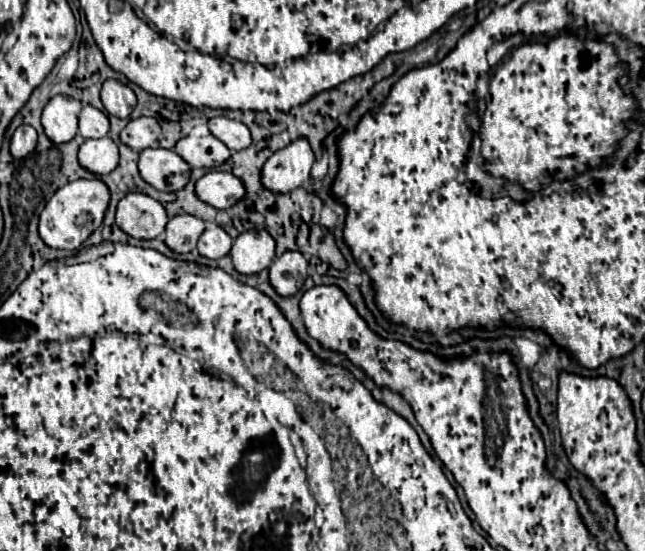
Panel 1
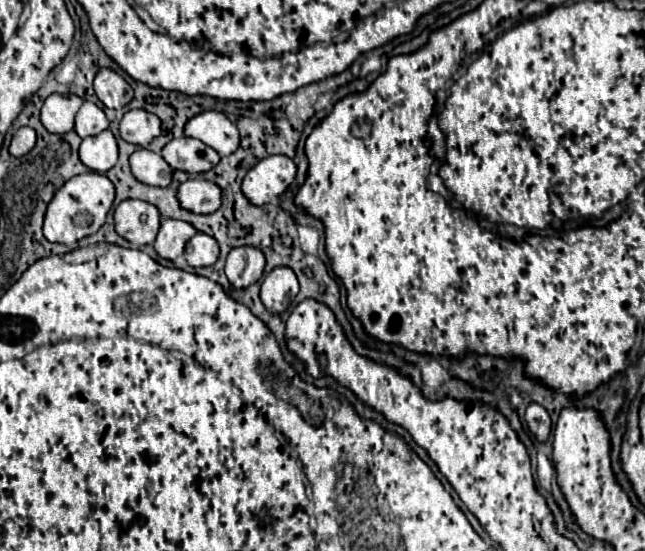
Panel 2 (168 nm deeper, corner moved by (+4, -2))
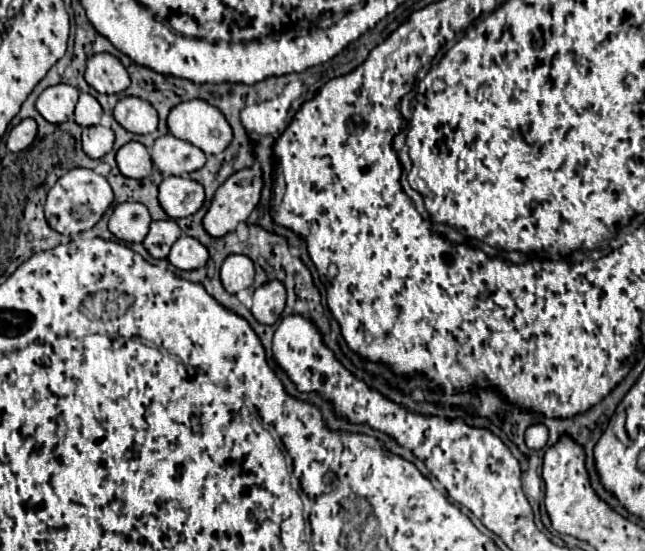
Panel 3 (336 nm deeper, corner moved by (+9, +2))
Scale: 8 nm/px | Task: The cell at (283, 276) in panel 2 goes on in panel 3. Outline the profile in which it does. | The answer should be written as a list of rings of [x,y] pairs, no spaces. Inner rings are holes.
[[[270,281],[254,291],[254,305],[252,305],[252,315],[258,323],[262,325],[274,325],[286,303],[286,291],[280,281]]]

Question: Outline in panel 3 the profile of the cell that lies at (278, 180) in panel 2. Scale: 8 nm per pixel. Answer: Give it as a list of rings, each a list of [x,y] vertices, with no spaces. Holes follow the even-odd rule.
[[[260,167],[242,169],[226,179],[214,193],[214,199],[202,219],[204,231],[212,237],[224,237],[246,221],[260,201],[262,171]]]

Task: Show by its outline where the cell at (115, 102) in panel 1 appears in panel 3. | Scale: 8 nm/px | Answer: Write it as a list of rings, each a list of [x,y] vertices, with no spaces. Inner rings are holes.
[[[110,53],[92,55],[88,59],[84,77],[90,87],[94,87],[98,93],[106,93],[106,95],[122,93],[130,85],[126,67]]]

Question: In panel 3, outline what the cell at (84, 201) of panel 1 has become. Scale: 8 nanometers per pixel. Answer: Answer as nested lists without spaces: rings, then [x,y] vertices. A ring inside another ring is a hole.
[[[70,169],[48,191],[48,199],[44,205],[46,221],[58,233],[74,235],[74,233],[92,229],[102,219],[102,215],[110,207],[112,199],[114,199],[112,187],[108,185],[108,181],[102,175],[98,175],[96,171],[90,171],[90,169]]]

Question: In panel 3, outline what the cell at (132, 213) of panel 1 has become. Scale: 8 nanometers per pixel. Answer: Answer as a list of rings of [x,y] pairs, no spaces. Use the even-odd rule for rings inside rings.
[[[120,203],[108,221],[110,233],[124,243],[142,243],[148,235],[150,213],[142,203]]]

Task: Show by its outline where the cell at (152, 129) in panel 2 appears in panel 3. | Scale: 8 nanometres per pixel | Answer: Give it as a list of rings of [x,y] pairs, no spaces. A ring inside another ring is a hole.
[[[122,97],[114,107],[116,121],[136,135],[152,133],[158,127],[156,109],[140,97]]]

